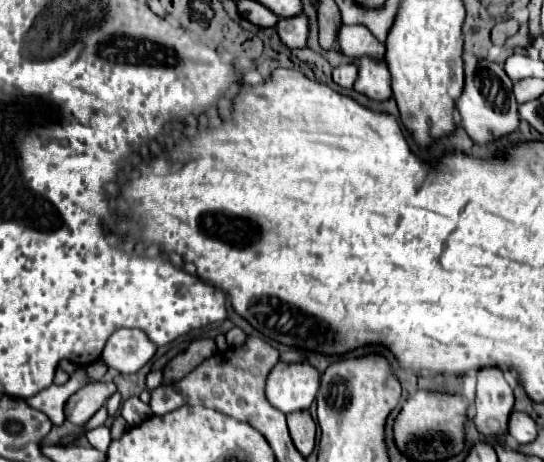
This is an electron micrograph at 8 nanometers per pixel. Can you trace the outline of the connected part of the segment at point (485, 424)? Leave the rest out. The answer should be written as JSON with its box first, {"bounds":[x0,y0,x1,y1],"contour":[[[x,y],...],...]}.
{"bounds":[475,369,513,435],"contour":[[[479,369],[475,395],[475,425],[483,435],[501,435],[513,411],[513,389],[501,369]]]}

